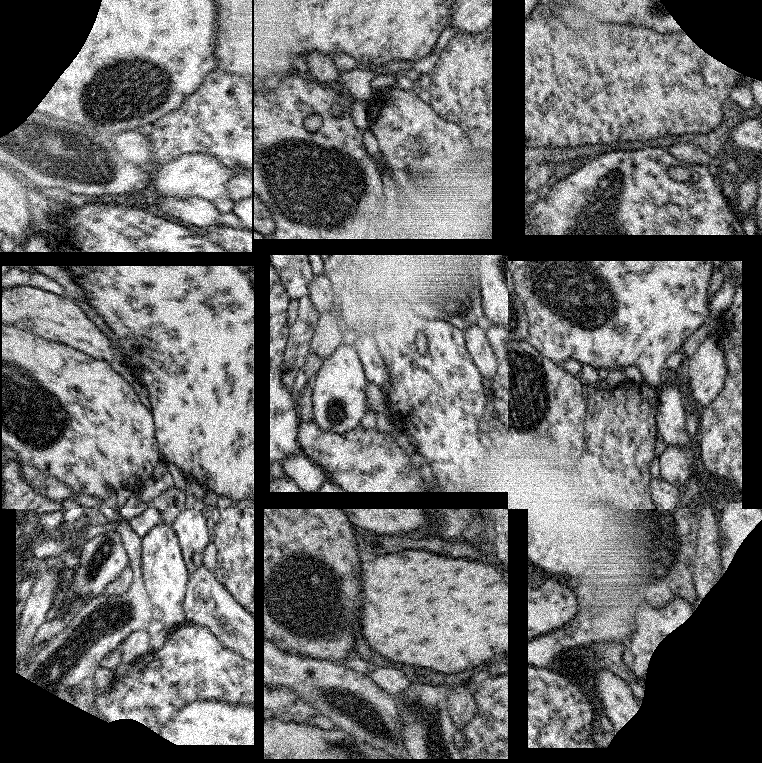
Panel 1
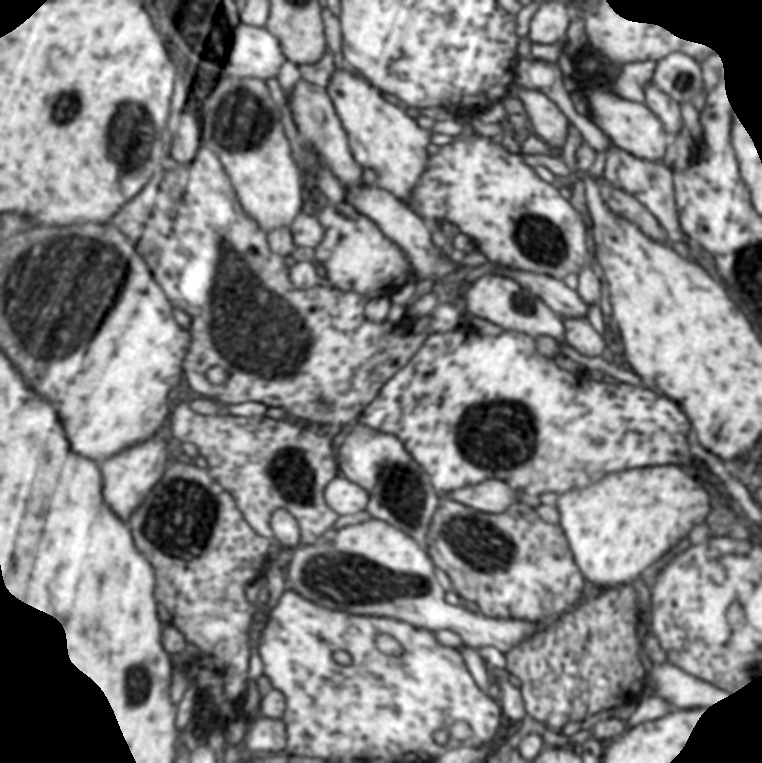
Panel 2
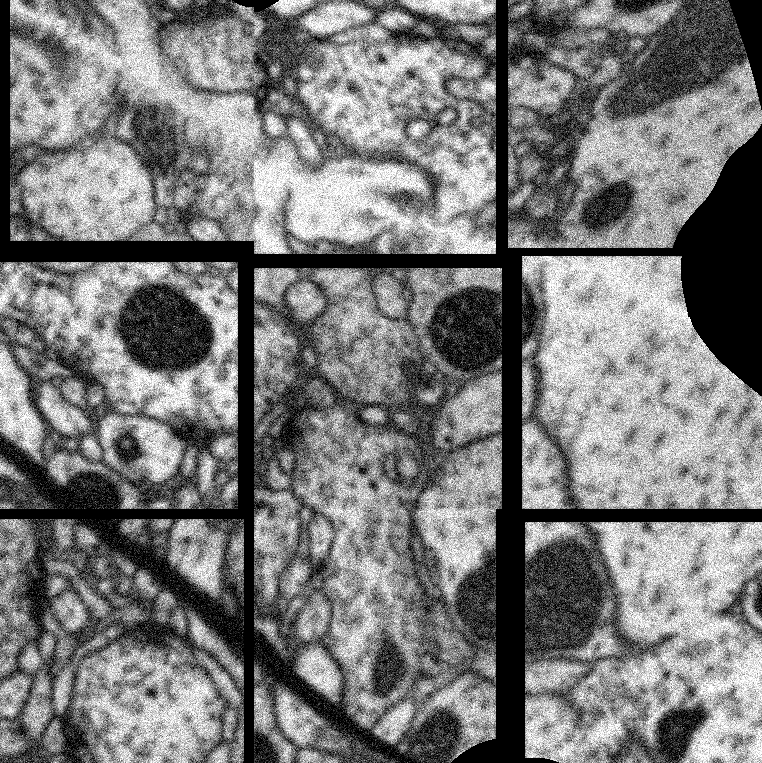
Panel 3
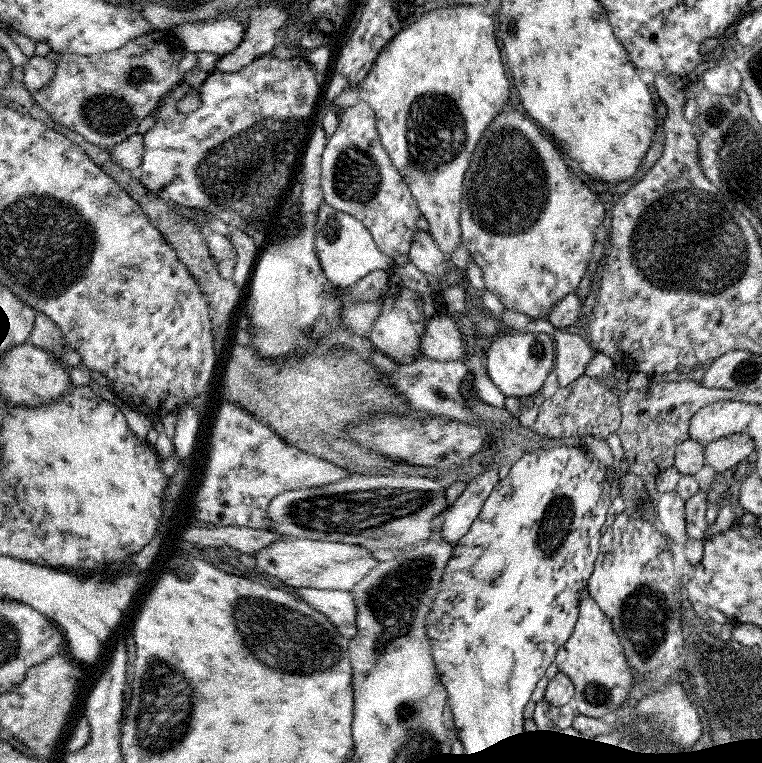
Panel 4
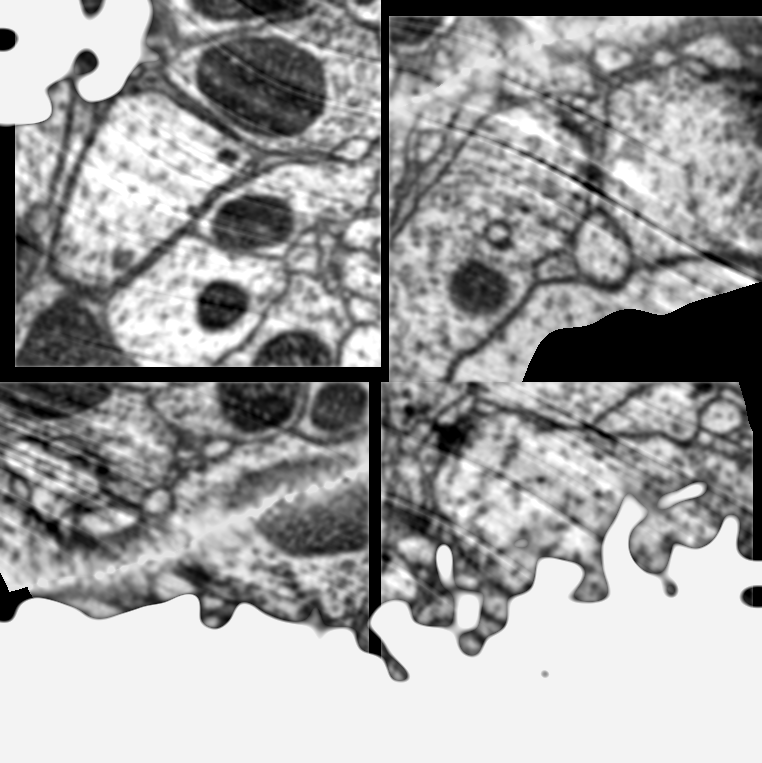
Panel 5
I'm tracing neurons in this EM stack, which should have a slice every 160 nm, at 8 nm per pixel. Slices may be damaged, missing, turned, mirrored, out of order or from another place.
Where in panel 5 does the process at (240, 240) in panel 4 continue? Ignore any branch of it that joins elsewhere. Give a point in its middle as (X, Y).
(437, 115)

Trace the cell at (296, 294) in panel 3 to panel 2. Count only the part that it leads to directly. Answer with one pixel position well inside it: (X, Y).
(347, 496)

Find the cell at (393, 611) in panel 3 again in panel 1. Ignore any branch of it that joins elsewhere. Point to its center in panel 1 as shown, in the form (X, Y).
(328, 197)

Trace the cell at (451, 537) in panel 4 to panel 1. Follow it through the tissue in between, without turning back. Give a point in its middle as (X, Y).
(291, 263)

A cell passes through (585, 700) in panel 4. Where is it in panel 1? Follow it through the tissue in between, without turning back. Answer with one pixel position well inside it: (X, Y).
(52, 316)

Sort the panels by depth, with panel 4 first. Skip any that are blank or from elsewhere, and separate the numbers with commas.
4, 5, 1, 2, 3

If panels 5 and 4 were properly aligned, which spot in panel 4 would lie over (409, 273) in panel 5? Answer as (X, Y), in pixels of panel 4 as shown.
(80, 190)

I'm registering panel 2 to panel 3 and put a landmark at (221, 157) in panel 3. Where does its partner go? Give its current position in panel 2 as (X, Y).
(513, 581)

